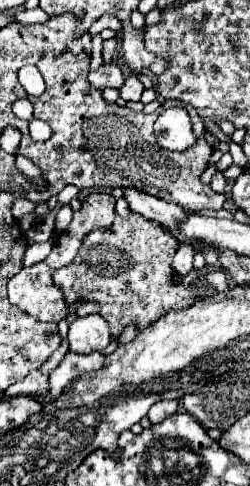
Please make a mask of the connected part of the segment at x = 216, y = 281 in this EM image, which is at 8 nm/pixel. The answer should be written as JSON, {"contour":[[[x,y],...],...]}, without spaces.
{"contour":[[[208,273],[202,281],[208,283],[208,285],[212,285],[212,287],[216,287],[222,293],[228,293],[228,289],[230,289],[228,283],[226,283],[226,273]]]}

